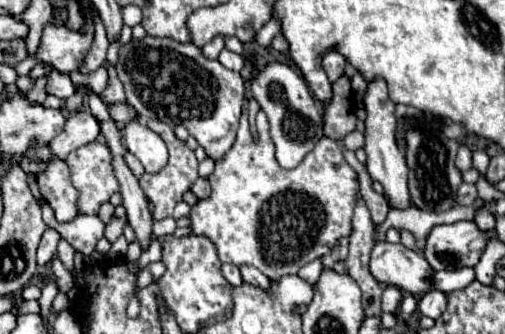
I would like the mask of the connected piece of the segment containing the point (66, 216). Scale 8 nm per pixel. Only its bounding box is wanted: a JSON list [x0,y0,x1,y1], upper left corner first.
[28,146,78,222]

